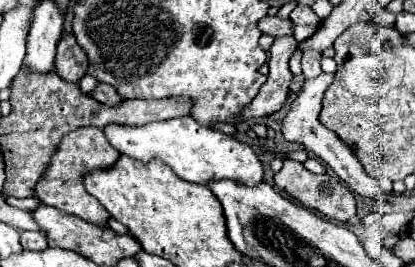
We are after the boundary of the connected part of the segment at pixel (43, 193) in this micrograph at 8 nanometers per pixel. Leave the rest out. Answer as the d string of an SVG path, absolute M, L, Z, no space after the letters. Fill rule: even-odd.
M95 126L77 128L71 134L65 134L65 138L61 138L55 154L49 160L49 166L47 166L43 178L37 182L35 194L47 206L53 206L53 208L63 210L73 216L79 216L91 224L107 224L109 212L93 196L87 194L87 190L83 186L83 172L89 172L95 168L109 168L115 164L117 158L119 158L119 150L115 150L107 142L107 136L103 134L103 130L99 130Z

